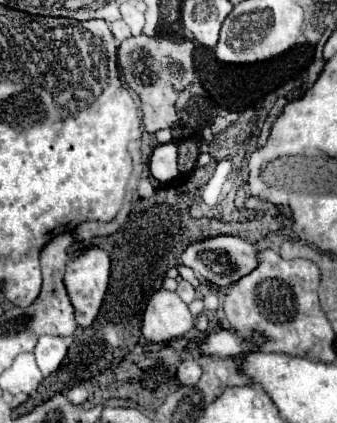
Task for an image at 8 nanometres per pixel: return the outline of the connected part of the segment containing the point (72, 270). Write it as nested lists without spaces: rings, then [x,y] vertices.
[[[91,248],[67,262],[65,286],[75,306],[75,318],[83,328],[99,314],[109,284],[109,266],[109,254],[101,248]]]

